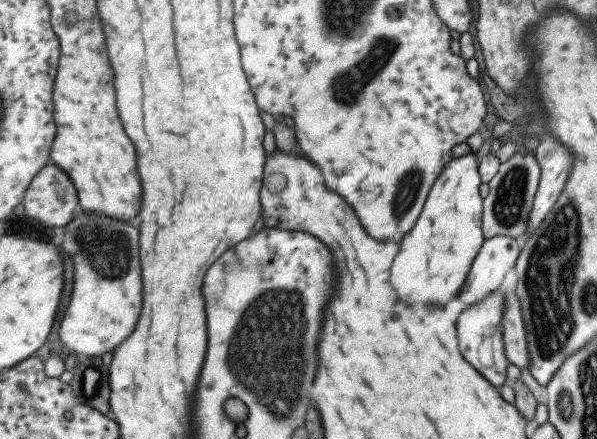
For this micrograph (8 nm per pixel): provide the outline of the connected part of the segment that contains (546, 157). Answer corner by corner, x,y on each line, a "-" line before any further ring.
551,135
540,140
531,154
540,166
540,178
535,198
533,198
531,214
526,222
526,231
523,237
518,238
519,242
527,239
549,213
563,186
567,184
567,176
572,167
570,152

